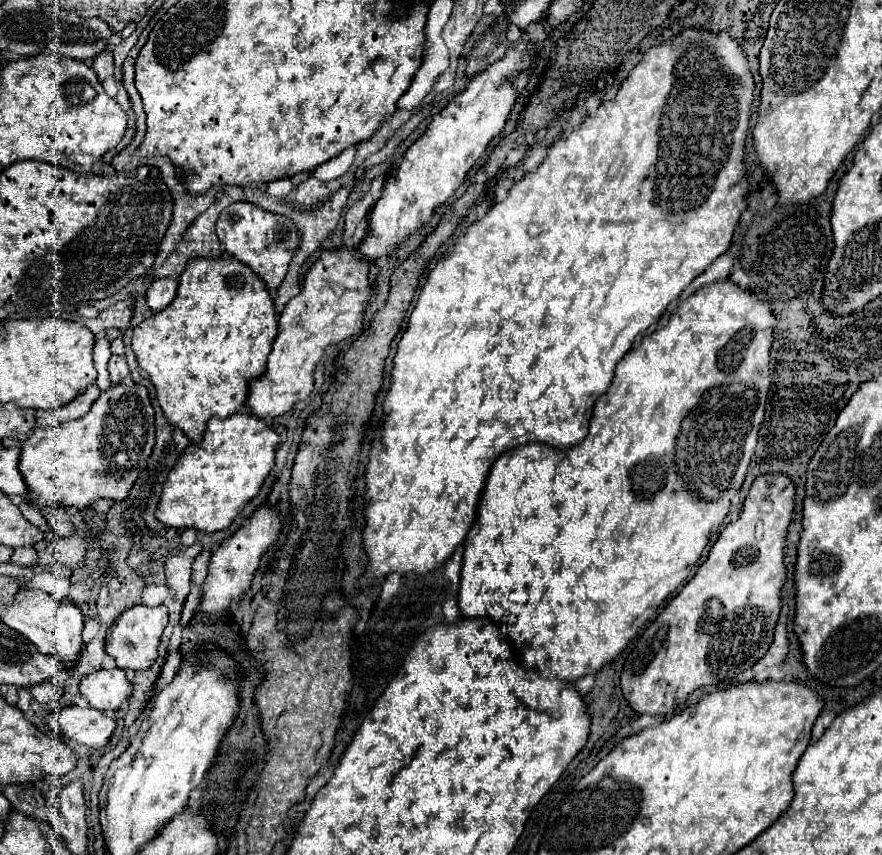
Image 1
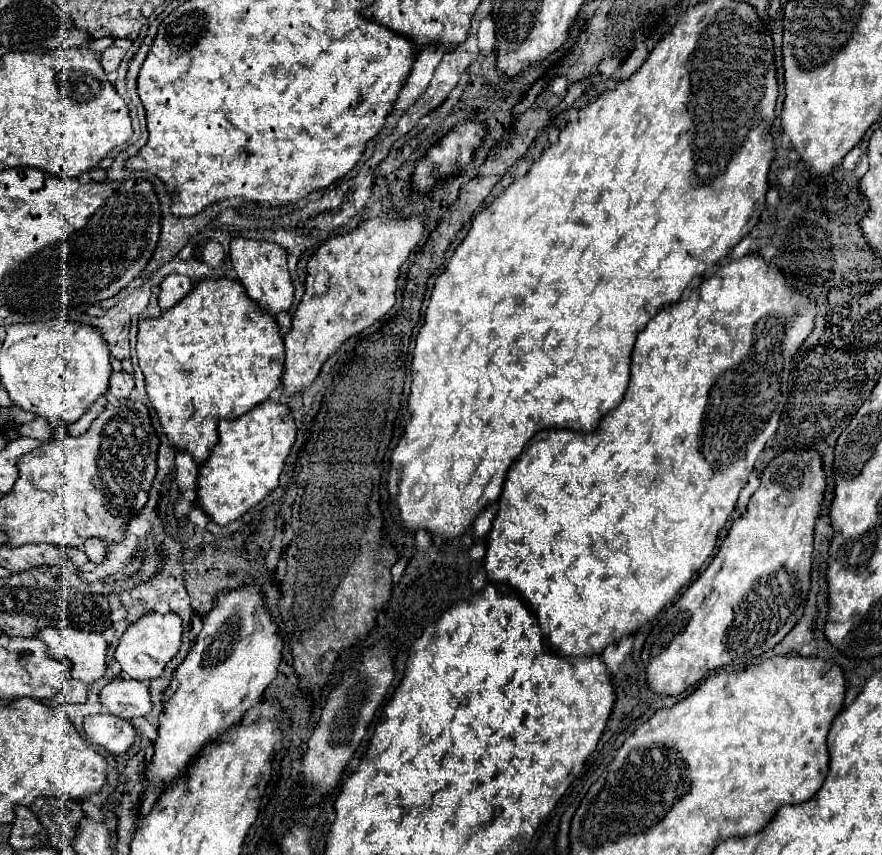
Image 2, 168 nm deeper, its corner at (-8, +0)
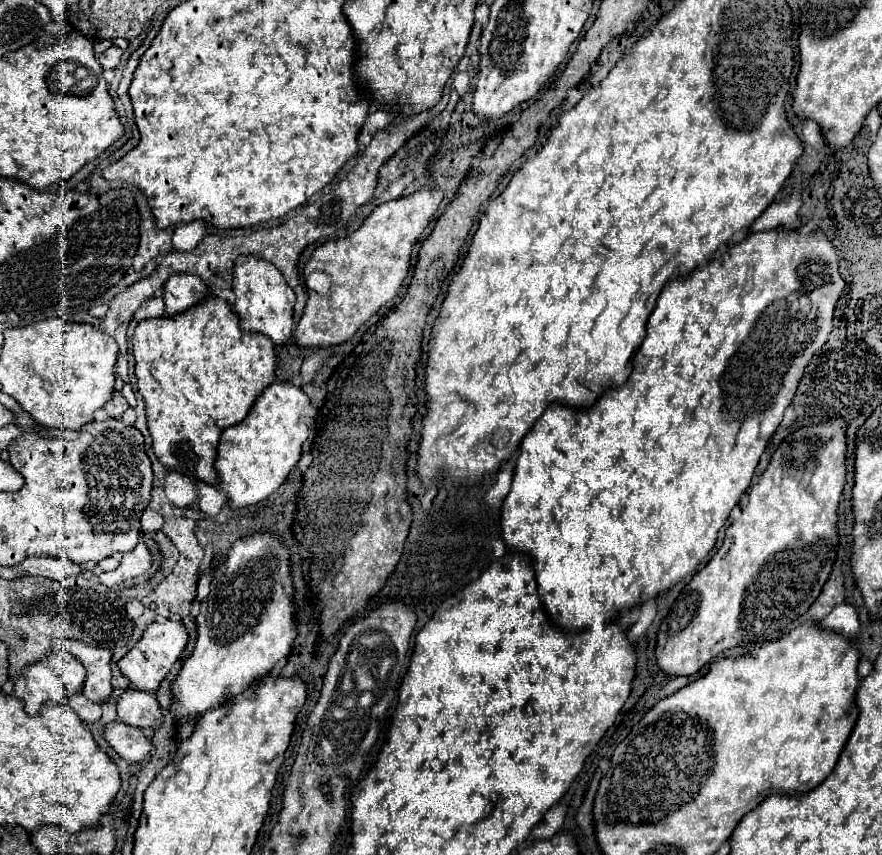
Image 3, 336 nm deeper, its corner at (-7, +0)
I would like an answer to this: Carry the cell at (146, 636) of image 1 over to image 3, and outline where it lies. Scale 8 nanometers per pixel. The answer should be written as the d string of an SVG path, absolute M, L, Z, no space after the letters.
M166 619L164 623L154 621L144 629L142 639L118 661L118 669L130 679L130 685L134 689L154 693L158 689L160 681L170 671L170 667L182 657L186 643L188 643L188 633L186 633L186 627L182 621L172 621L172 619Z

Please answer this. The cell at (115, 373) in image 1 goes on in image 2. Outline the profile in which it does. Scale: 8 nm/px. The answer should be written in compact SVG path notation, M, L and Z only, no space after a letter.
M125 371L113 373L113 375L111 375L109 395L115 397L115 399L125 399L125 397L129 397L133 385L135 385L135 383L133 383L133 375L129 375L129 373L125 373Z

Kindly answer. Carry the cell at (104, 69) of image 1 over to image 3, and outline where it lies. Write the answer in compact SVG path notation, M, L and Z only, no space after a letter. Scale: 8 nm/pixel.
M108 47L104 53L98 55L98 63L100 63L104 69L116 69L118 63L120 63L120 57L122 57L122 49L118 49L118 47Z

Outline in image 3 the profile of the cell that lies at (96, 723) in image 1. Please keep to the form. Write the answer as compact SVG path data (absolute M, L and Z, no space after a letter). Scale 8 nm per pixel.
M122 721L108 723L104 727L104 739L122 759L130 763L144 761L152 751L152 743L144 737L144 733L132 725L124 725Z

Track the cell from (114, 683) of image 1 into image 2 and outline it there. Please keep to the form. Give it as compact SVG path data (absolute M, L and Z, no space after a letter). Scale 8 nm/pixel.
M117 677L105 685L101 689L101 703L109 709L109 713L123 719L145 717L153 709L147 685L129 677Z

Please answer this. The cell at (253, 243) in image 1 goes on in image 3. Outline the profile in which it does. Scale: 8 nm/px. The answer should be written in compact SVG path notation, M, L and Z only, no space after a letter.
M240 255L234 263L232 289L236 293L234 309L240 315L242 331L264 333L276 345L290 341L290 335L294 329L292 307L296 303L296 295L288 287L286 279L280 275L278 267L272 267L272 263L268 263L266 259L256 259L256 255Z

